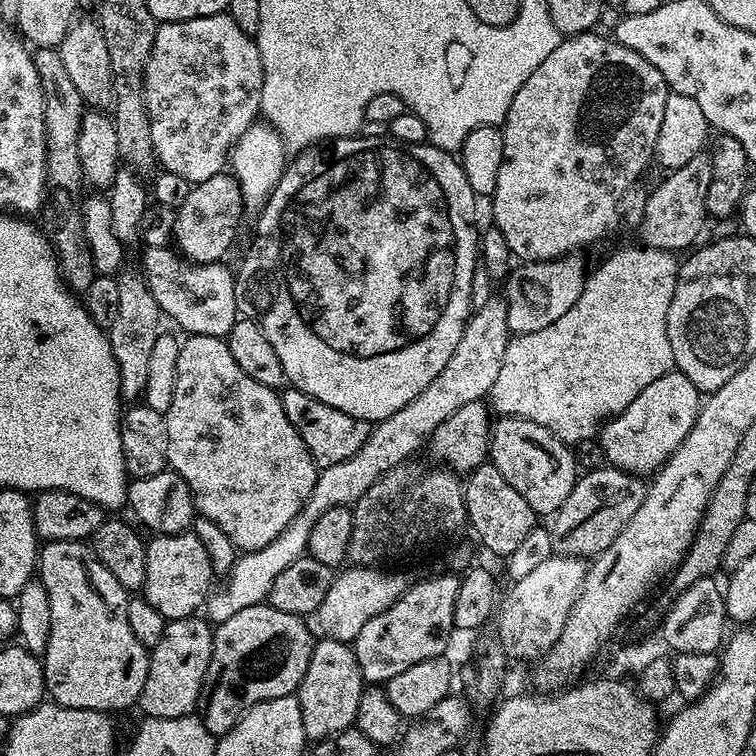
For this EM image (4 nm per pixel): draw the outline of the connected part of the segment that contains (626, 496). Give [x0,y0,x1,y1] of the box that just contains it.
[549,467,647,560]

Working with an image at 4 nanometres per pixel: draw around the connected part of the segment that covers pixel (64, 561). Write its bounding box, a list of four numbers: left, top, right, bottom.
[38,540,149,714]

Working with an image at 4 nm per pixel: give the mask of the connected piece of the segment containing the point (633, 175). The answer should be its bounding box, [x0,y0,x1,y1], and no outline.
[490,31,669,262]

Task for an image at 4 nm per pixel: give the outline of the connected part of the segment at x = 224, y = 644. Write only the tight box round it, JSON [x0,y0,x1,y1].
[198,602,314,738]

